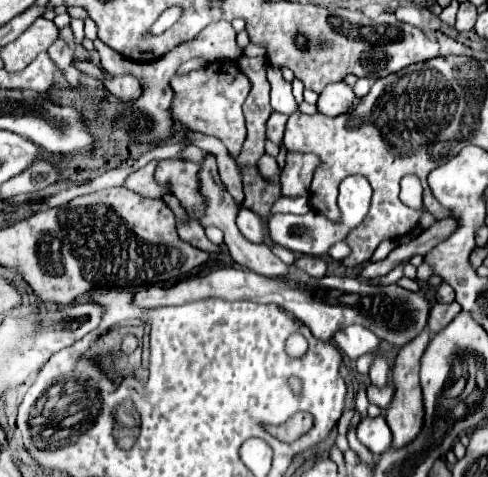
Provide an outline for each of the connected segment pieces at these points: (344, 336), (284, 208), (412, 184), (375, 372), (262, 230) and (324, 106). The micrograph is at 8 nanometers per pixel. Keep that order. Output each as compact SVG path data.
M350 325L350 327L342 329L340 333L336 333L334 341L336 341L338 349L342 349L342 353L354 361L360 355L366 355L366 353L378 349L378 345L382 343L372 331L368 331L362 325Z
M281 196L272 211L276 213L296 213L296 215L302 215L302 213L308 213L310 211L310 200L309 196L299 196L299 197L286 197Z
M406 175L406 177L402 179L400 199L402 199L402 203L406 203L406 205L412 207L412 209L420 209L420 207L422 207L422 185L420 185L418 177Z
M378 351L378 357L376 357L376 361L372 363L372 369L370 369L372 383L376 387L384 387L386 381L388 381L388 371L390 371L390 367L386 363L386 355L382 351Z
M240 209L238 217L236 217L236 223L238 223L238 229L242 231L242 235L246 239L250 239L252 243L264 243L264 239L266 239L266 223L254 211Z
M344 81L340 83L334 83L334 85L328 85L320 97L318 97L318 111L322 115L328 115L328 117L336 117L336 115L342 115L346 111L352 109L352 101L354 101L354 91L350 85L346 85Z

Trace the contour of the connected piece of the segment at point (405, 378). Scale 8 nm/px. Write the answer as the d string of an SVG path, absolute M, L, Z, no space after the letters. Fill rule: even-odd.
M424 329L418 339L410 341L408 345L404 345L398 351L398 357L392 365L392 383L394 383L394 397L392 403L388 405L384 417L392 429L394 435L394 443L392 447L404 447L406 443L410 443L422 429L422 421L424 421L424 407L422 407L422 391L420 391L420 379L418 379L418 369L420 369L420 357L426 349L430 341L428 329Z

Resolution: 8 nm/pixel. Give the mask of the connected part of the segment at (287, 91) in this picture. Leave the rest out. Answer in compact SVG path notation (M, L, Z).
M274 65L268 67L268 81L272 85L272 109L292 115L296 111L292 85L282 77L282 71Z

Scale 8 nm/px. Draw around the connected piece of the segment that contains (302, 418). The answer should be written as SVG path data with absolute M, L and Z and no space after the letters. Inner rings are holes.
M296 413L296 415L292 415L286 423L282 423L282 425L278 425L278 427L266 427L276 439L280 439L280 441L296 441L300 435L304 435L306 431L310 431L312 429L312 423L314 423L314 419L312 419L312 415L308 415L308 413Z

